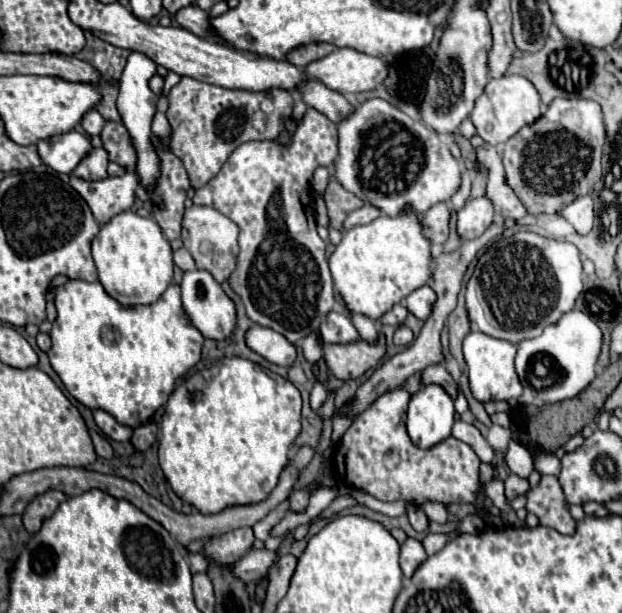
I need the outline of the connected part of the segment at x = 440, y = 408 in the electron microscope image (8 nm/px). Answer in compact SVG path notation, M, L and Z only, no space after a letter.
M427 385L411 397L405 423L413 445L421 449L435 447L451 435L453 421L453 399L439 385Z

